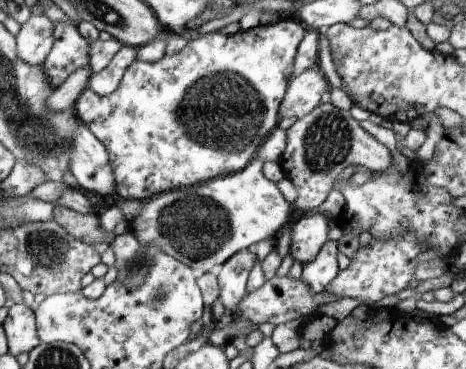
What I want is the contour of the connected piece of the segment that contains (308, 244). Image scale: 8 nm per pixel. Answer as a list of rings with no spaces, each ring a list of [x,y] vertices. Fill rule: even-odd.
[[[323,213],[310,214],[293,223],[289,254],[302,265],[313,262],[320,250],[330,241],[330,220]]]

